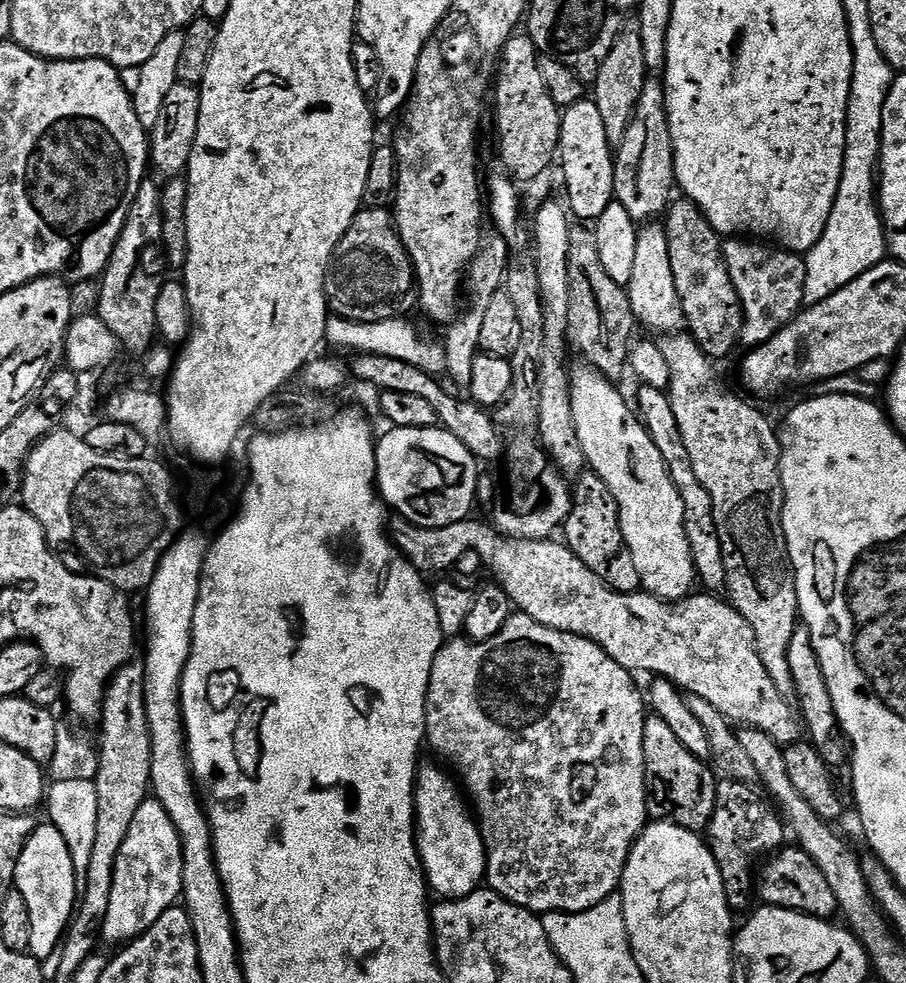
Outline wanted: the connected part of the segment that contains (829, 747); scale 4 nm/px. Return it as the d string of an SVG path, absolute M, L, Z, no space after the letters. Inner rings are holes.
M800 626L795 629L793 638L788 642L787 655L789 658L790 670L793 671L794 682L796 683L795 695L800 695L800 708L804 711L803 723L806 725L806 732L810 737L810 743L815 748L829 769L847 769L850 764L850 748L846 743L846 737L840 731L840 724L836 720L836 711L832 705L830 690L826 684L826 678L820 669L820 663L816 657L816 651L812 645L812 639L808 629Z

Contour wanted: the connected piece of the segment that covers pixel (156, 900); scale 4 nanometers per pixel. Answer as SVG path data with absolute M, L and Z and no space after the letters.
M154 798L146 799L138 806L138 814L134 814L134 822L126 830L126 842L118 850L118 862L114 862L114 882L110 886L110 906L102 923L102 936L115 946L135 940L148 931L149 924L169 915L168 907L181 896L180 837L164 807Z

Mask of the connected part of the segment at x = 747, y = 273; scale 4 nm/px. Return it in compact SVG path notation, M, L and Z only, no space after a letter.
M728 238L723 242L724 264L728 267L726 276L731 280L732 291L740 300L740 309L744 312L739 343L751 350L774 338L774 334L785 328L805 307L804 287L808 265L803 255L779 246L753 242L748 238Z

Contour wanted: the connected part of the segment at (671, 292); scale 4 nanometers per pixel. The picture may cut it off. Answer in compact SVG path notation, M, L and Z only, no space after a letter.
M644 226L639 229L636 238L636 253L634 254L634 274L630 278L626 289L635 319L641 325L644 323L646 327L653 328L654 331L658 332L657 334L671 334L675 333L685 323L684 312L680 308L678 290L674 286L674 270L670 266L673 249L670 247L668 233L663 227L648 227L652 226Z

